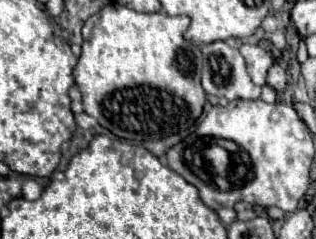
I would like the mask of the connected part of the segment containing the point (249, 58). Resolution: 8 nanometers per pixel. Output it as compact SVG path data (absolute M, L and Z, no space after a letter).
M240 45L240 53L246 61L246 71L256 85L266 85L266 73L274 63L272 55L264 51L260 45Z

